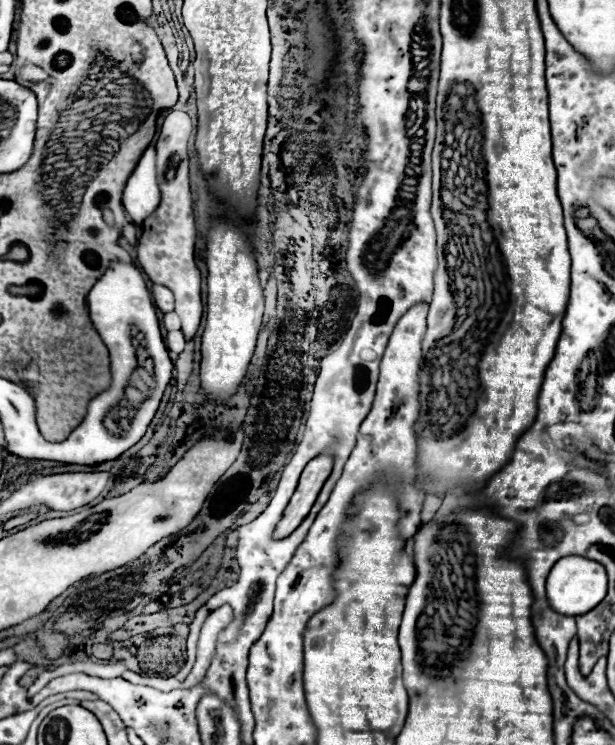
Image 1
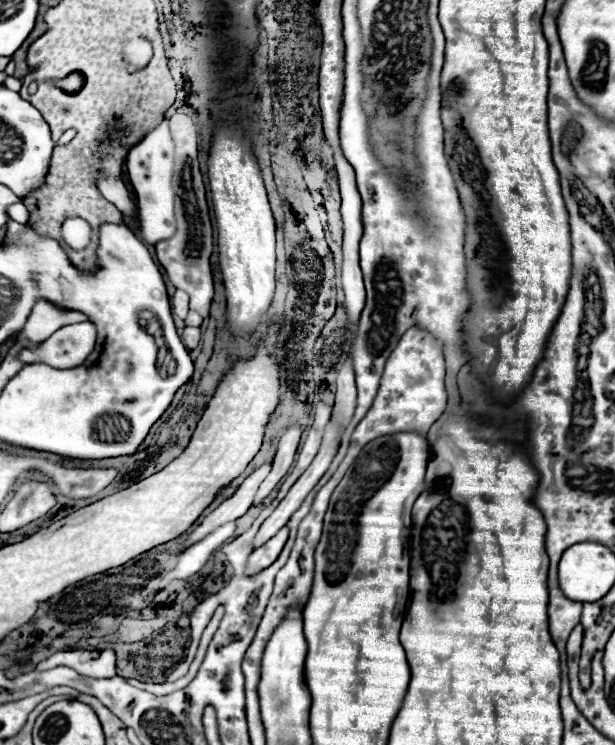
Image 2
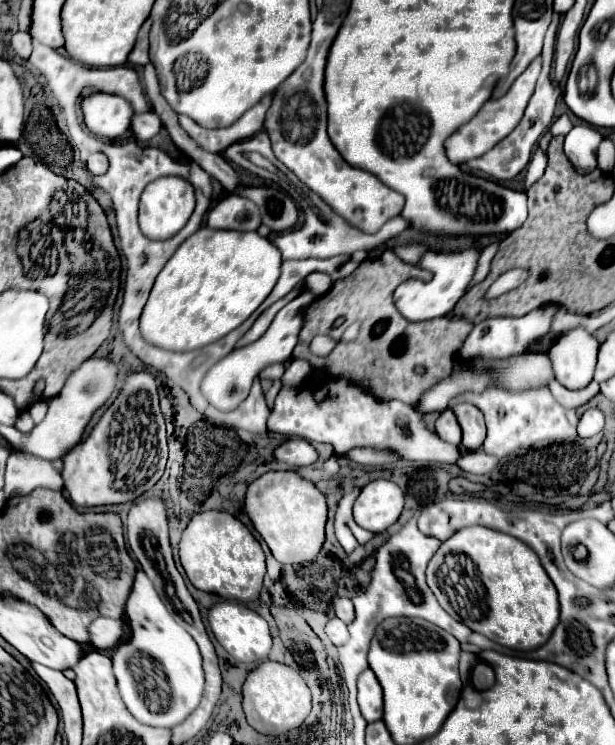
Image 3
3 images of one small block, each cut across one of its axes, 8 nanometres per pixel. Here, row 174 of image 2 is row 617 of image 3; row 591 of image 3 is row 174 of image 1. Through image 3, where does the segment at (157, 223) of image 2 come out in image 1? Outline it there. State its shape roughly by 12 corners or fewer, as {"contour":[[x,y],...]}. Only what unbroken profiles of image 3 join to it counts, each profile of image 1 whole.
{"contour":[[154,146],[124,188],[124,208],[140,224],[160,204]]}

